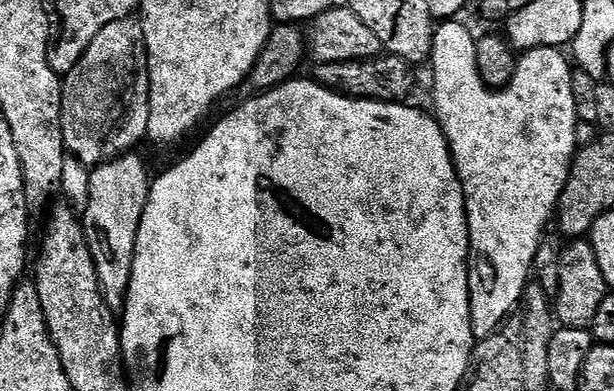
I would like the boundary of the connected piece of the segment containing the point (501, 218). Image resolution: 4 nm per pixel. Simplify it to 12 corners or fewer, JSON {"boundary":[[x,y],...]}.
{"boundary":[[434,31],[432,114],[470,229],[470,319],[519,309],[579,149],[572,66],[492,90]]}

